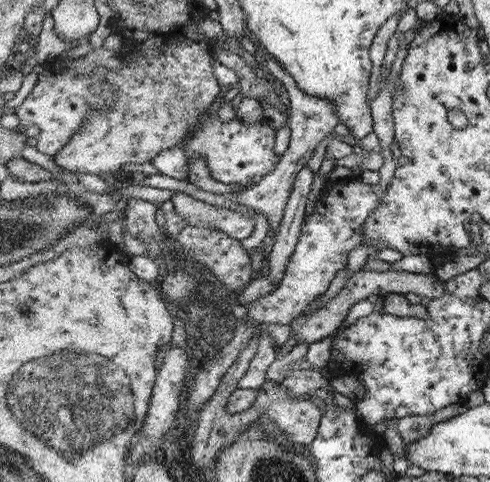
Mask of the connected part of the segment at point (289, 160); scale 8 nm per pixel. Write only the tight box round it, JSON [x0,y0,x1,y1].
[226,60,339,235]

